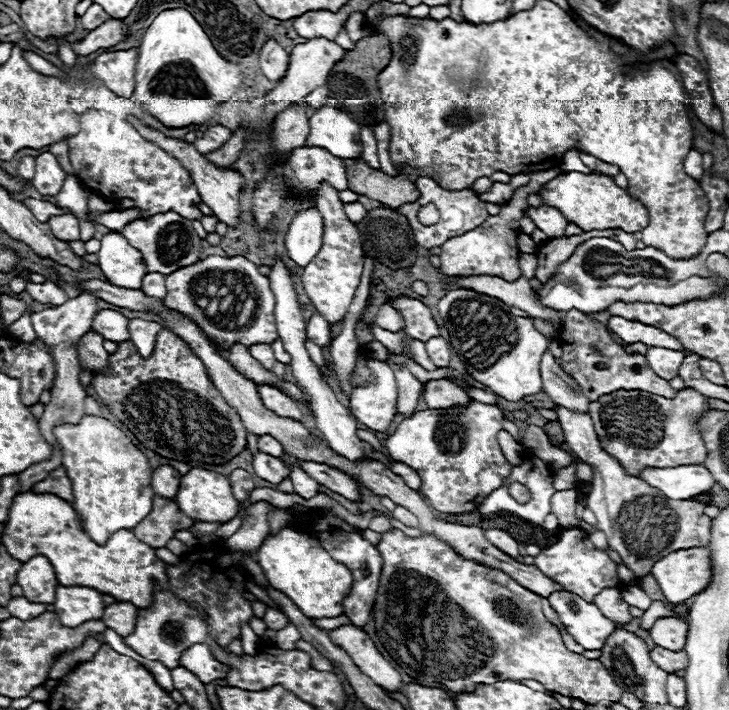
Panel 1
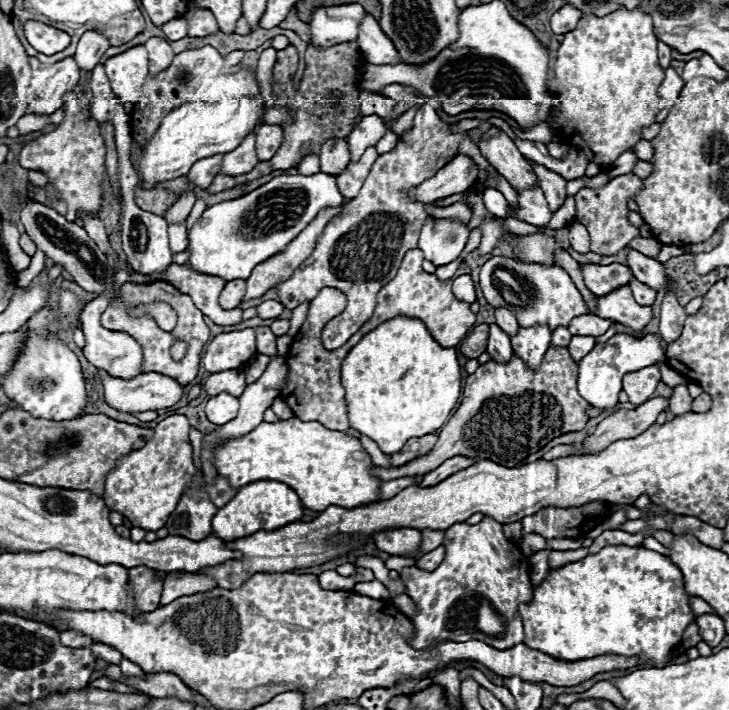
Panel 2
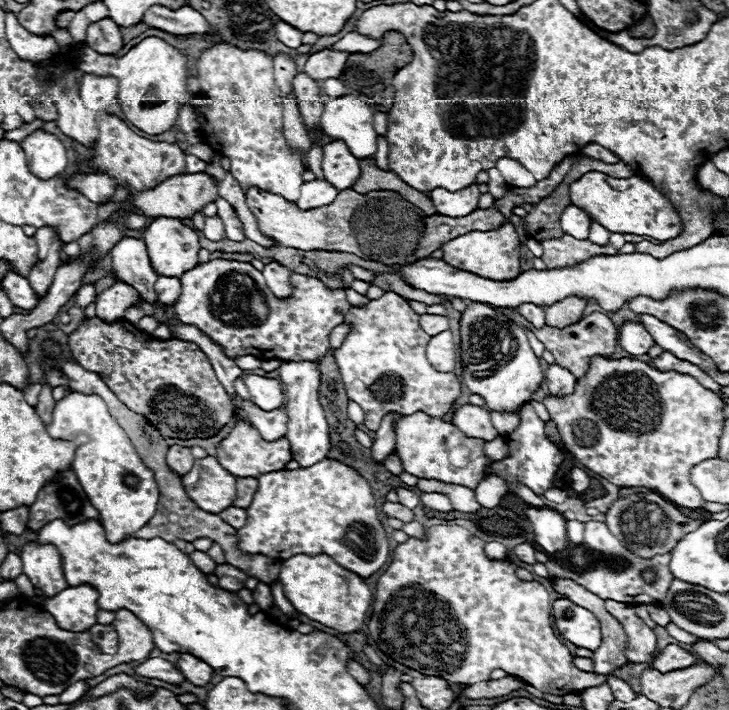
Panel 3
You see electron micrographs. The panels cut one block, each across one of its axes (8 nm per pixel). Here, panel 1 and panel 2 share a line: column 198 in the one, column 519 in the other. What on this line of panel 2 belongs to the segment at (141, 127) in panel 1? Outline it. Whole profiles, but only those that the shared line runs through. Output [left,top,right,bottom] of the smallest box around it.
[478,132,536,192]

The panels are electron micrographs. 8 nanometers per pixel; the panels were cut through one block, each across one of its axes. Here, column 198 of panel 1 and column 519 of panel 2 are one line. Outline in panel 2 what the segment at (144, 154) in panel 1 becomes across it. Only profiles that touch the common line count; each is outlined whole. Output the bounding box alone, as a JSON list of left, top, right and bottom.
[516,186,552,226]

